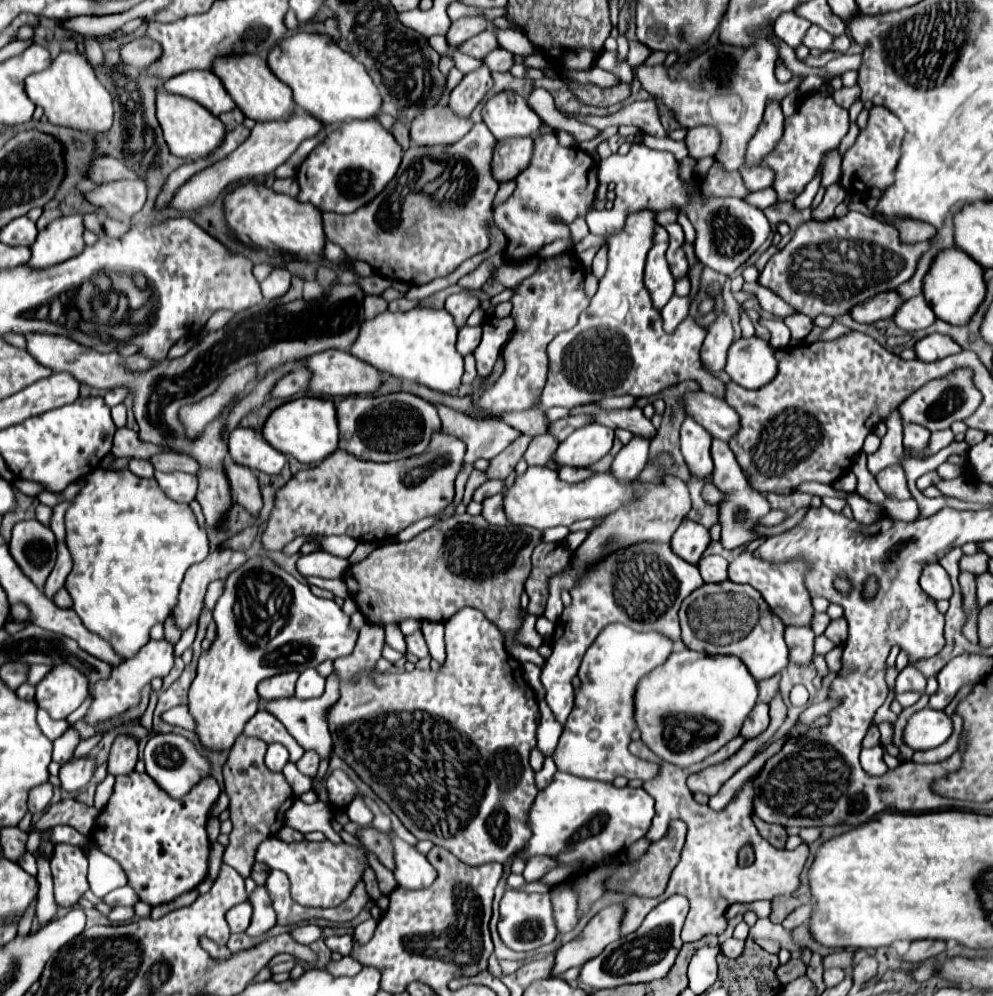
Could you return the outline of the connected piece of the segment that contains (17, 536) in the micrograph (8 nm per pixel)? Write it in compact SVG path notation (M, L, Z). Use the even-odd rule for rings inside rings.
M37 520L19 522L13 528L9 550L15 562L19 564L21 572L37 588L43 588L57 558L55 534Z

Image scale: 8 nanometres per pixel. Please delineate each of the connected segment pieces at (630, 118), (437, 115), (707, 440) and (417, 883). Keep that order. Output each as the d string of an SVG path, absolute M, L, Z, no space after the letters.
M641 100L641 102L633 102L623 106L619 112L611 114L611 116L577 116L581 122L595 126L597 130L603 130L607 126L635 126L645 134L651 136L667 137L667 131L662 127L659 119L659 108L655 100Z
M437 104L435 108L427 108L427 112L421 112L421 116L411 120L411 142L419 146L447 146L463 138L471 126L471 120L457 118L447 106Z
M685 418L681 426L681 454L691 476L709 478L713 472L711 460L711 434L691 418Z
M395 838L394 877L398 886L407 889L421 889L435 882L435 868L429 864L426 855L417 852L415 846Z

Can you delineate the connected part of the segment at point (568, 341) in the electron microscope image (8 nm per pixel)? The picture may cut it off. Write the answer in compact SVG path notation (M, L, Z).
M639 210L627 216L625 228L607 240L609 266L597 294L581 312L579 322L571 330L557 334L547 348L549 382L537 408L563 406L571 410L577 404L593 404L605 396L623 394L643 398L689 378L695 378L703 392L725 398L725 392L721 392L723 382L701 368L699 350L705 340L705 328L687 316L673 334L667 334L659 310L651 304L651 296L643 284L643 270L647 252L653 246L655 226L655 212Z

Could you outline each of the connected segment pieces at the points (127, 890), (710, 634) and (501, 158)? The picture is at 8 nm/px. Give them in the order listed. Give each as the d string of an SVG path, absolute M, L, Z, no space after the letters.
M123 886L123 888L117 888L117 890L109 892L103 898L103 902L111 908L115 908L115 906L133 906L135 902L139 902L139 896L133 892L131 886Z
M725 580L721 584L703 584L691 592L679 610L683 644L707 654L733 654L751 672L755 680L769 678L789 664L789 648L783 640L783 622L767 608L761 594L747 586Z
M511 138L499 140L493 152L493 178L497 182L507 182L517 178L531 160L533 154L533 140L531 138Z

